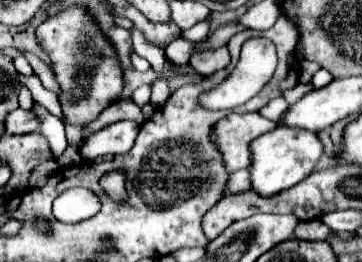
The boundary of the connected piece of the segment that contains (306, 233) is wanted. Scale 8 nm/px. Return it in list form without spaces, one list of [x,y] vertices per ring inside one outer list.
[[[309,220],[309,222],[299,222],[295,228],[295,238],[299,240],[327,240],[331,234],[331,228],[323,224],[321,220]]]

